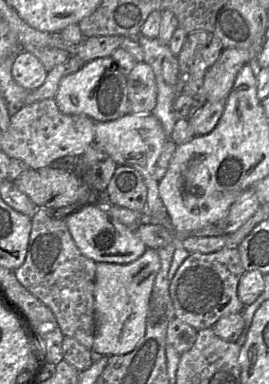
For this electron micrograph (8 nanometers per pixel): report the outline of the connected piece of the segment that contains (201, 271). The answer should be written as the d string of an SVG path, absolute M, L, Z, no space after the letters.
M237 247L212 253L191 253L170 282L175 318L199 331L211 328L222 317L241 313L244 304L238 297L238 285L245 271Z

